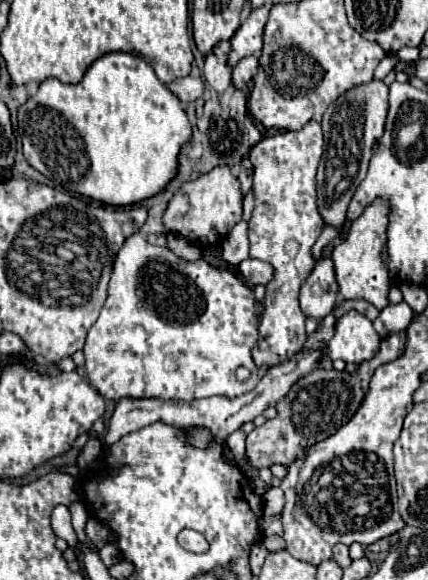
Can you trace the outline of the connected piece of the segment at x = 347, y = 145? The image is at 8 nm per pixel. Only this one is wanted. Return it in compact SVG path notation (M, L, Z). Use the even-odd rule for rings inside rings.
M373 79L371 83L355 85L353 89L339 95L323 115L323 157L317 171L317 203L325 223L341 229L345 223L347 203L355 191L355 185L361 183L367 175L369 157L383 135L383 125L387 117L387 85L383 81Z

